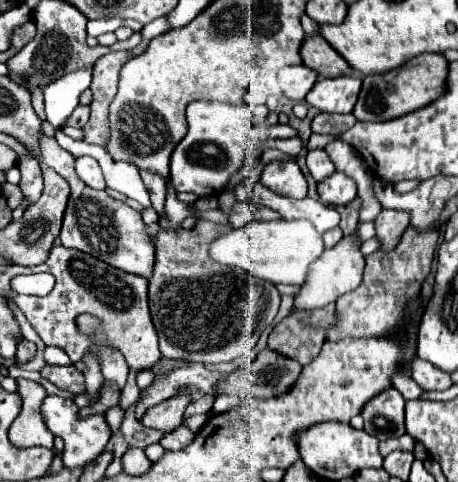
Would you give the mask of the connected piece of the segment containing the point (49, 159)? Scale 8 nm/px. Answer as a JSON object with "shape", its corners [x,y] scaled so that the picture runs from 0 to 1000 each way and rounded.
{"shape":[[[92,282],[87,315],[96,336],[153,382],[153,411],[135,456],[131,502],[144,515],[170,515],[188,527],[223,535],[231,548],[258,560],[328,581],[341,544],[341,510],[328,485],[319,481],[319,465],[310,461],[306,440],[284,432],[275,419],[236,407],[227,394],[192,390],[162,357],[162,324],[140,307],[131,307],[118,286]]]}

